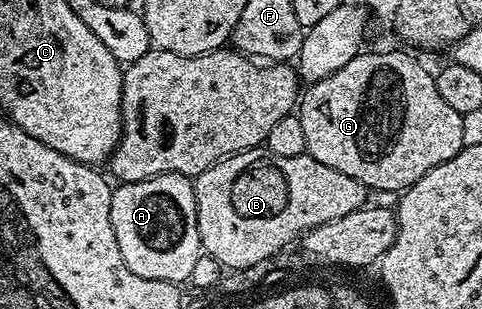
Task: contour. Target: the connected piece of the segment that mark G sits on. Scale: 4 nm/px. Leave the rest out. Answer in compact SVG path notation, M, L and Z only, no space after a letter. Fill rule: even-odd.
M407 50L368 51L358 54L350 65L342 65L338 73L311 84L298 103L302 129L306 133L307 154L322 165L362 181L362 185L376 191L403 193L414 181L426 177L430 169L450 161L464 148L462 121L459 115L438 93L435 74L427 71Z

